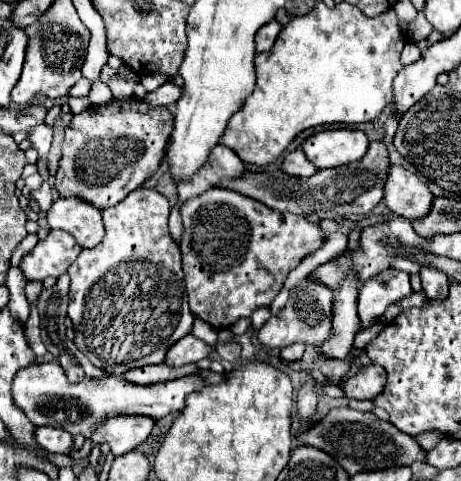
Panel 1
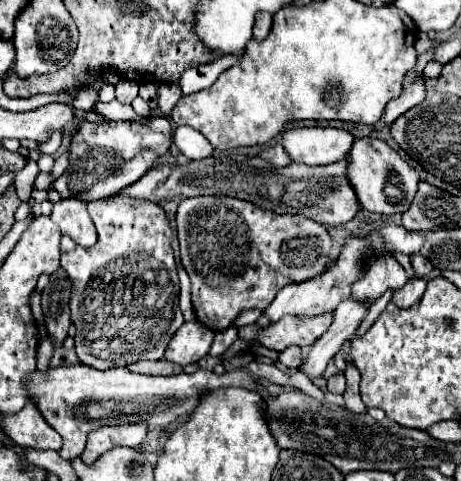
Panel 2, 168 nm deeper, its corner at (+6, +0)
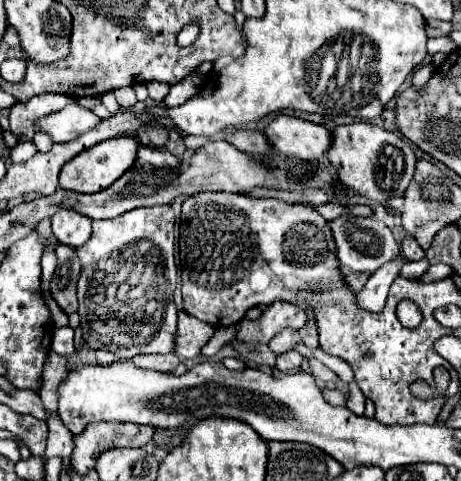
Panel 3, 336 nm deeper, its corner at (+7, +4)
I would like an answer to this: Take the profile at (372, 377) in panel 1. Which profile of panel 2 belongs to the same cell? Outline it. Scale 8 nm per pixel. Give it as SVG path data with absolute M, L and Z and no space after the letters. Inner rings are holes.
M335 374L327 380L327 390L331 394L343 394L345 392L345 376L343 374Z

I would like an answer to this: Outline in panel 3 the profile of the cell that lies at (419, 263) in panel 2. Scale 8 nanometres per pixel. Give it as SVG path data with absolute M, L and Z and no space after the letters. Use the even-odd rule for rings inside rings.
M404 236L402 242L400 242L400 248L402 248L402 254L408 258L408 260L420 260L424 258L424 250L418 246L416 238L414 236Z

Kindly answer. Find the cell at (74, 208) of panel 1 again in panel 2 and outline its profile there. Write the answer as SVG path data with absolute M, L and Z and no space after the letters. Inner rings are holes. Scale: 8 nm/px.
M65 198L53 204L51 220L79 246L89 248L97 242L97 230L87 214L87 204L79 202L77 198Z

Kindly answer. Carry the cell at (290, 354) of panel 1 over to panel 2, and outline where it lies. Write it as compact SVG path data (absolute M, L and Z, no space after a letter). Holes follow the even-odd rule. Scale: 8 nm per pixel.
M289 346L285 348L283 352L279 352L279 362L287 368L299 368L303 364L303 358L301 358L301 348L297 346Z

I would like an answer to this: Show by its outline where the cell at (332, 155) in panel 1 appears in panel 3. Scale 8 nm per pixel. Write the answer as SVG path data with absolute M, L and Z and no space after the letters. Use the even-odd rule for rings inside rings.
M278 114L266 128L264 136L268 142L272 142L272 148L288 154L288 158L304 158L304 160L318 160L328 150L328 128L320 124L312 124L288 114Z

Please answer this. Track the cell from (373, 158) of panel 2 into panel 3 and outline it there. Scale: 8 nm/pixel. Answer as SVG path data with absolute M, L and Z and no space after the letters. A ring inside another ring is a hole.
M366 122L336 126L332 130L328 160L344 186L378 204L386 204L392 196L402 196L408 188L408 182L412 180L416 166L414 150L404 138Z

